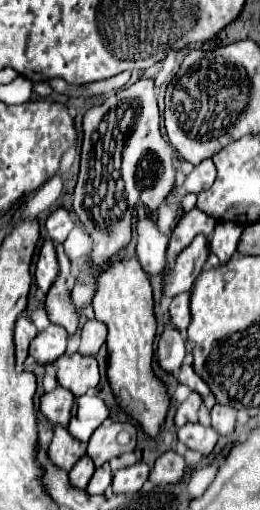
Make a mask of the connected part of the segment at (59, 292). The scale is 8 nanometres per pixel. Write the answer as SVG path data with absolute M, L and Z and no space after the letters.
M58 245L56 253L58 253L58 263L60 263L60 273L58 273L58 279L54 281L54 285L50 287L48 295L46 295L44 307L46 307L48 319L52 323L62 325L70 335L74 335L78 331L78 323L80 323L80 315L70 301L74 277L70 275L70 261L64 253L64 247Z

